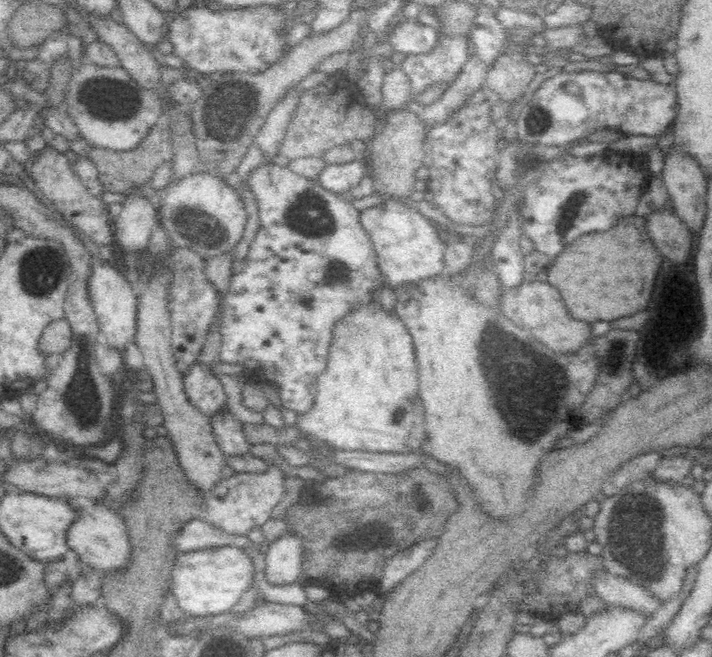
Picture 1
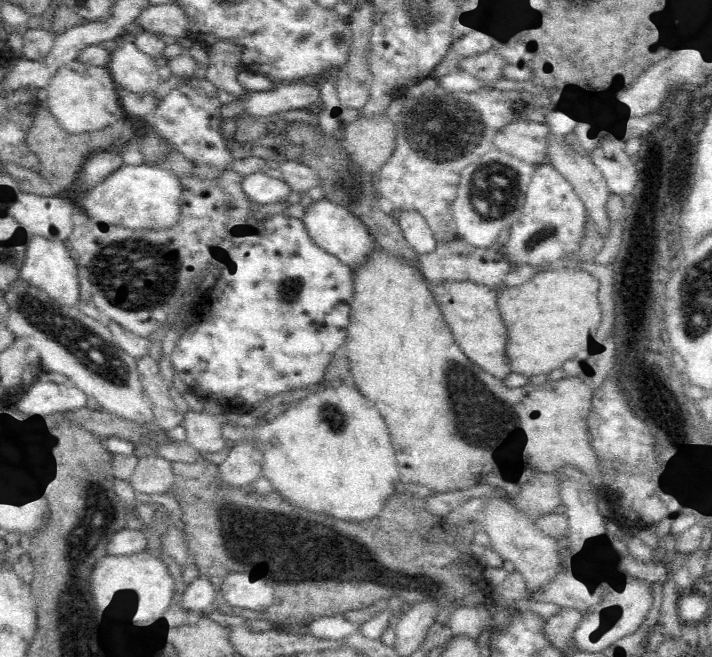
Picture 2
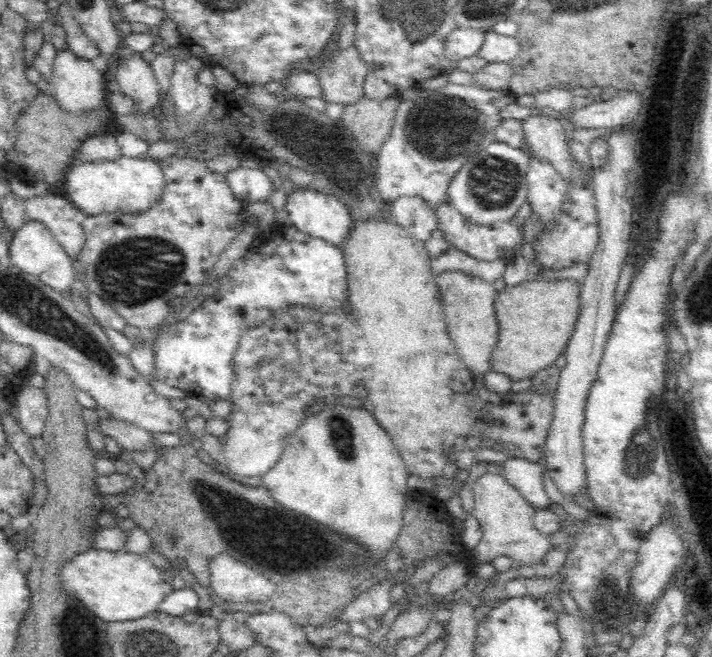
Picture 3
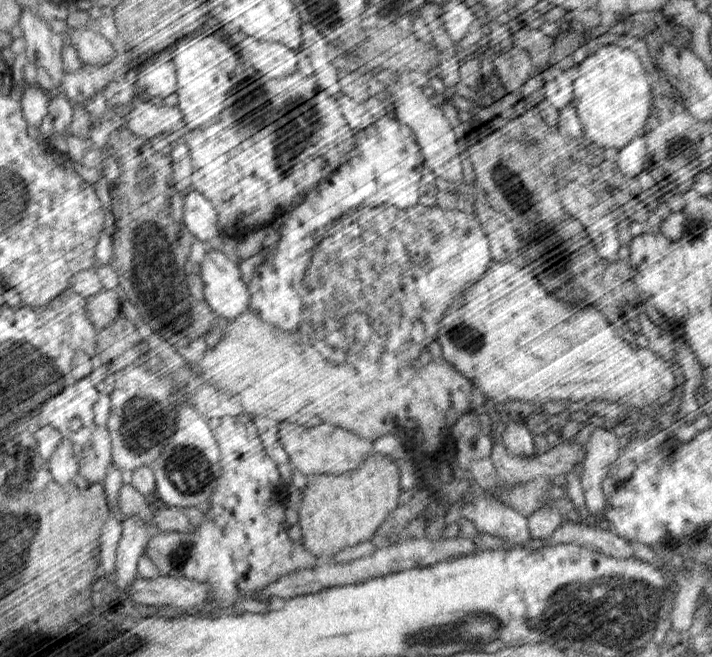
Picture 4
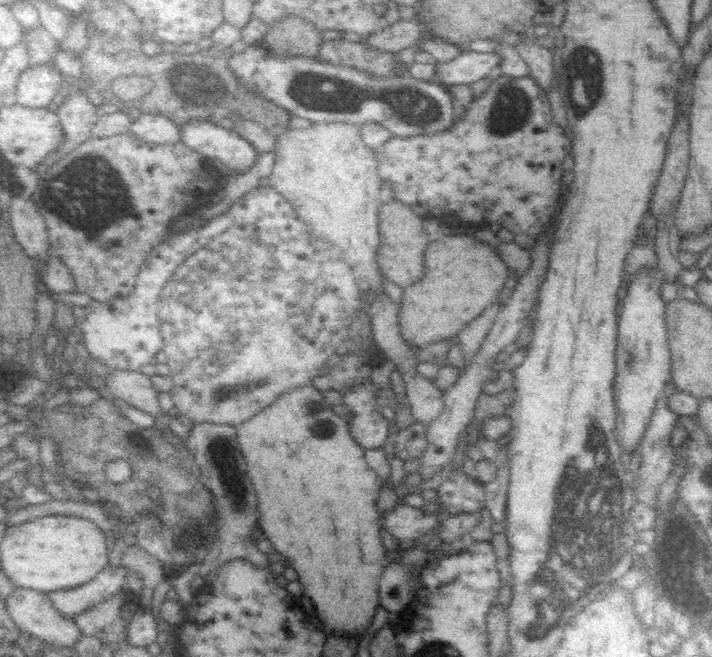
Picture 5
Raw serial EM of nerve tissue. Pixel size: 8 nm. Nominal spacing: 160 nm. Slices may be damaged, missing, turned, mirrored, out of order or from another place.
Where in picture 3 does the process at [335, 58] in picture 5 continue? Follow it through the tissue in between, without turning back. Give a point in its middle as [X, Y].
[431, 137]

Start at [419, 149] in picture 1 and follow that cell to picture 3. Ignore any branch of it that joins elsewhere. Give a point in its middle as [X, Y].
[369, 120]

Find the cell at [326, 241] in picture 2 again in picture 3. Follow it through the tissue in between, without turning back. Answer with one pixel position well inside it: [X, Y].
[313, 212]

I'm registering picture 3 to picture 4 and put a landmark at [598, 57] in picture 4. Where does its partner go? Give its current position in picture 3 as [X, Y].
[64, 570]

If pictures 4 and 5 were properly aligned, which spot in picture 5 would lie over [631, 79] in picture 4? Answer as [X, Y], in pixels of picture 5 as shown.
[50, 574]

